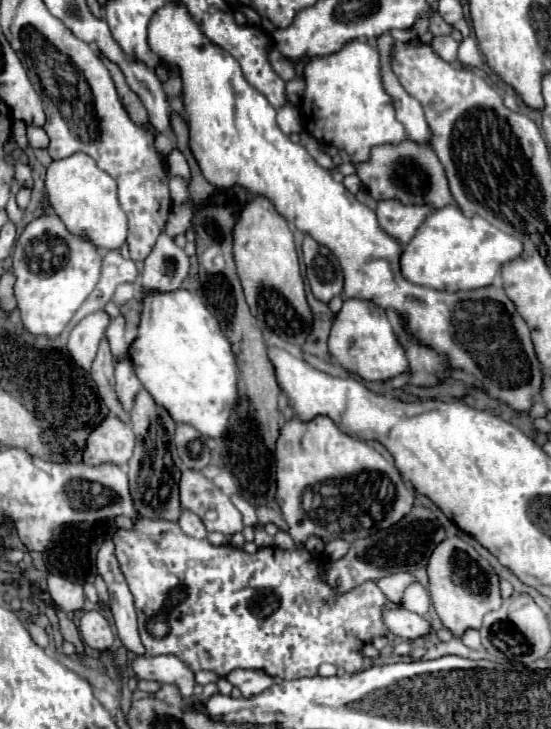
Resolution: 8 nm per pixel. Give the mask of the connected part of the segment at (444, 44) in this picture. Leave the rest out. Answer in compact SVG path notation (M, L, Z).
M448 34L444 36L434 36L430 40L430 46L434 48L434 52L446 60L446 62L456 62L456 52L458 52L458 42Z

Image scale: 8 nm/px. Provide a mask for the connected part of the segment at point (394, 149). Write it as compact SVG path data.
M406 138L402 144L382 144L372 148L370 160L356 164L356 174L364 188L368 188L370 196L378 200L402 200L402 204L430 204L430 208L438 210L452 202L452 194L448 190L446 174L442 162L430 144L414 144L414 140Z

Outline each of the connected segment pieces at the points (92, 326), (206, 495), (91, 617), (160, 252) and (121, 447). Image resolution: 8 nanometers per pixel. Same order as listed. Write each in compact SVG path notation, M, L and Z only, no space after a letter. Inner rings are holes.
M100 310L100 312L86 316L72 328L68 336L68 352L82 370L90 370L98 344L108 328L108 322L110 322L108 314Z
M184 470L180 478L180 506L200 516L208 532L220 532L232 536L240 532L242 514L230 502L230 498L214 486L202 472Z
M96 610L86 612L80 618L78 628L80 628L80 636L82 636L84 644L88 644L94 650L108 650L114 642L114 632L112 632L108 620Z
M162 232L154 244L154 252L144 260L144 270L136 280L136 300L142 300L142 286L152 290L170 292L182 286L182 280L188 276L190 260L186 252L174 246L172 238Z
M106 416L86 438L86 448L82 462L98 466L104 462L124 466L134 452L134 430L118 420L116 416Z

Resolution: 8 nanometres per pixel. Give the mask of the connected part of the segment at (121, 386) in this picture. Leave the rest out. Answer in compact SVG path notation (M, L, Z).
M130 358L122 360L116 364L116 392L118 392L118 400L122 404L122 408L126 408L126 412L132 410L134 404L134 396L140 392L142 384L134 374L134 366L130 362Z

